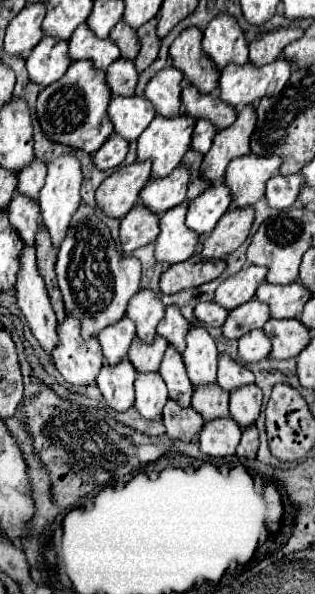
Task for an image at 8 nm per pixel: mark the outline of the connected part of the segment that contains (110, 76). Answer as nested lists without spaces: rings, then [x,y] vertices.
[[[119,58],[117,62],[109,64],[107,68],[107,82],[113,94],[121,94],[121,96],[131,96],[135,92],[139,74],[135,70],[133,60],[127,58]]]

